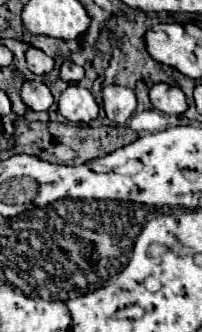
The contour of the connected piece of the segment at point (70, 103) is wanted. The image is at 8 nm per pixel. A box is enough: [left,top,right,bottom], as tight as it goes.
[59,84,99,124]

